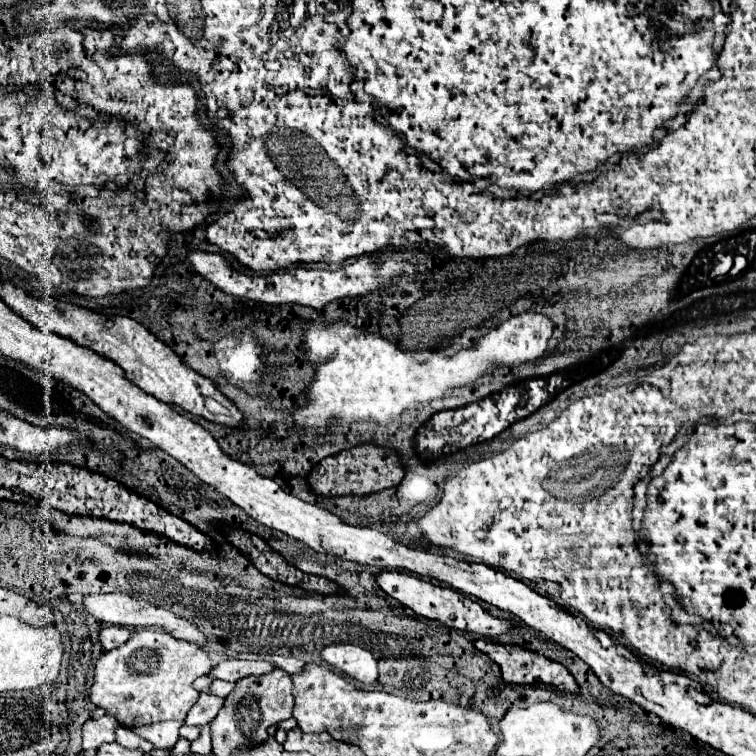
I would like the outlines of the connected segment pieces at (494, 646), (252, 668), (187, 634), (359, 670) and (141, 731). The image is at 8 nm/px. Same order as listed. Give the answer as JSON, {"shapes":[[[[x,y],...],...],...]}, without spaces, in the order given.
{"shapes":[[[[476,639],[474,641],[476,649],[480,649],[482,653],[486,653],[492,661],[496,661],[502,669],[502,677],[506,683],[544,683],[544,685],[554,685],[558,687],[560,691],[568,691],[568,693],[578,693],[580,687],[576,685],[574,677],[568,673],[568,669],[540,653],[534,653],[534,651],[528,651],[524,647],[518,647],[518,645],[502,645],[502,643],[492,643],[488,639]]],[[[226,659],[222,661],[218,667],[212,669],[210,677],[214,679],[222,679],[222,681],[230,681],[236,683],[244,677],[250,675],[266,675],[270,671],[274,671],[276,665],[268,663],[268,661],[240,661],[240,659]]],[[[106,593],[106,595],[88,595],[84,597],[84,607],[90,615],[94,615],[96,619],[104,621],[104,623],[112,623],[112,625],[124,625],[124,627],[162,627],[164,631],[168,631],[172,637],[180,639],[180,641],[190,641],[190,643],[198,643],[200,647],[206,645],[206,635],[188,619],[174,615],[172,611],[164,609],[164,607],[156,607],[148,601],[140,601],[130,597],[128,593]]],[[[334,643],[324,647],[322,659],[332,665],[336,671],[346,673],[348,677],[360,681],[360,683],[374,683],[378,679],[378,669],[376,669],[376,657],[372,651],[362,649],[358,645],[350,643]]],[[[164,721],[164,723],[152,723],[152,725],[144,725],[134,729],[136,735],[140,735],[142,739],[150,741],[154,747],[158,749],[168,749],[174,747],[174,743],[178,741],[178,729],[184,725],[184,721]]]]}

